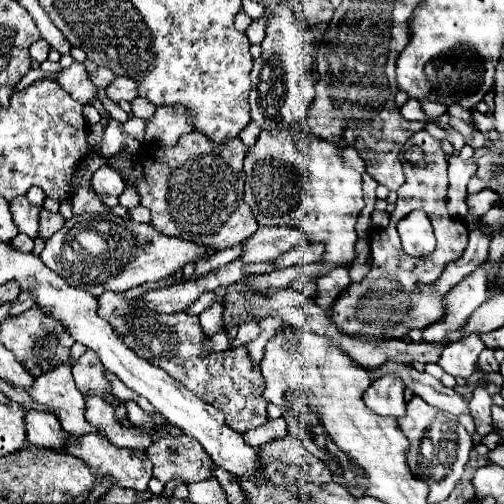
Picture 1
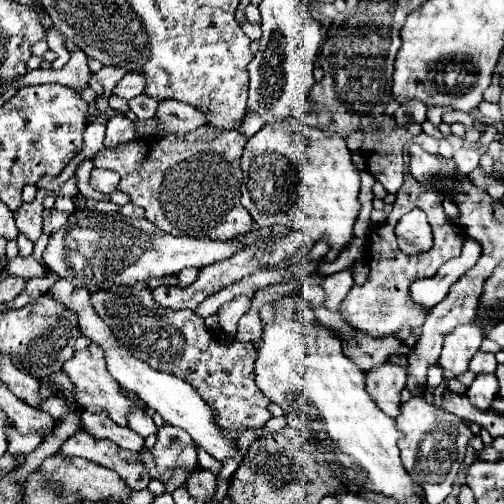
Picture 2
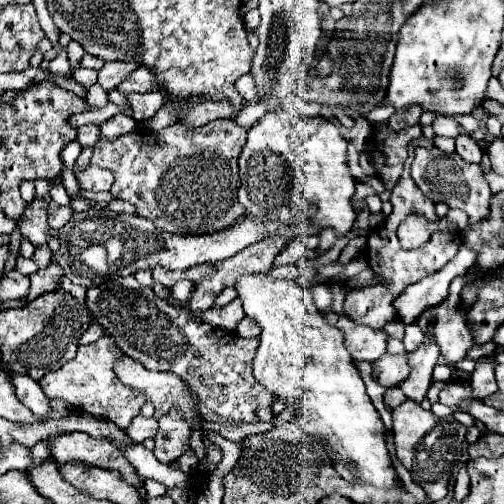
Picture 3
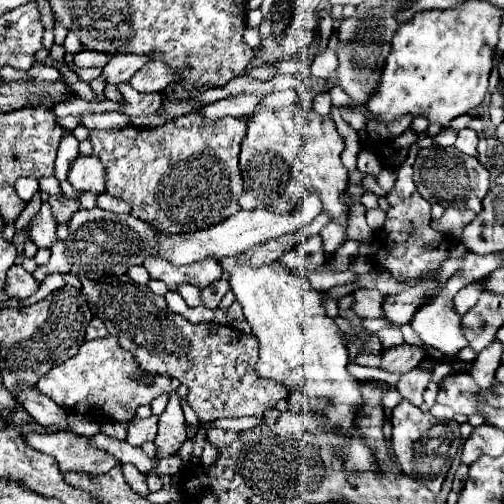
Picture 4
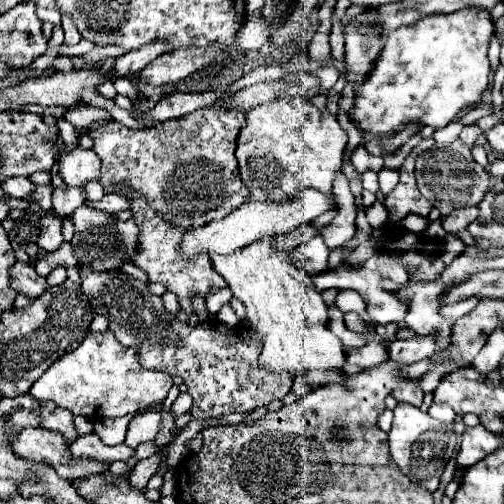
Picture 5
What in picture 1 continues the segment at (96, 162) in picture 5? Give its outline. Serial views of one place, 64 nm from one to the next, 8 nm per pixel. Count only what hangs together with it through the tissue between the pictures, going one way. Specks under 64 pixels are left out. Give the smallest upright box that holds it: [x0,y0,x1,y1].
[92,166,126,196]

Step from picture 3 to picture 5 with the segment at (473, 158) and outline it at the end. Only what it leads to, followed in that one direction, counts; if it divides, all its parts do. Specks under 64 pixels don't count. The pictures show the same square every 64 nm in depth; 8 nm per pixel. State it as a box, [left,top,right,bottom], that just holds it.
[460,124,480,148]

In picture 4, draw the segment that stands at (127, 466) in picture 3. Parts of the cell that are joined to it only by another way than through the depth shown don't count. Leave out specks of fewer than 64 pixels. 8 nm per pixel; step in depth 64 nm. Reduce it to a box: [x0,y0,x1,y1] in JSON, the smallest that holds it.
[24,432,120,474]

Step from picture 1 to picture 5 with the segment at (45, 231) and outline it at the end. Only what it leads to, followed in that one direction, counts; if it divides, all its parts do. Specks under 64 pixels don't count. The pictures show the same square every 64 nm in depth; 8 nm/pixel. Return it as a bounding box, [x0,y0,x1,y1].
[52,188,84,216]

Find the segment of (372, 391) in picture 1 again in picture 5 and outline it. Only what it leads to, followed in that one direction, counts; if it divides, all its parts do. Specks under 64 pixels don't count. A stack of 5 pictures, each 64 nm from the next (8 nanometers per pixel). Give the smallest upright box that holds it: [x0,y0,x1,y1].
[388,336,436,366]

